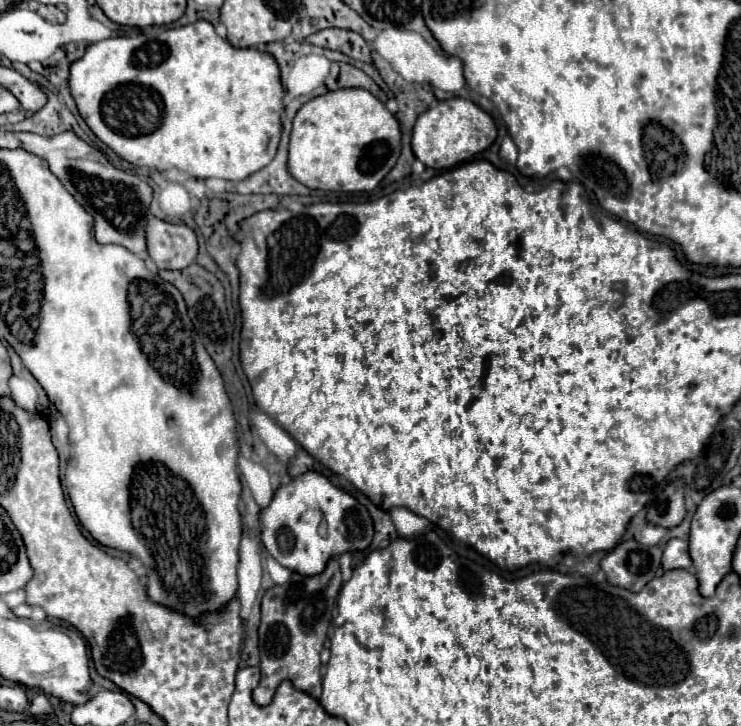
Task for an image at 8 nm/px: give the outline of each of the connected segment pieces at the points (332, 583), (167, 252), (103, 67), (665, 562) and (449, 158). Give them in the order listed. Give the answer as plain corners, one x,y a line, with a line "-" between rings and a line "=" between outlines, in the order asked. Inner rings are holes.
330,559
320,575
304,577
292,573
292,579
284,585
274,585
262,597
262,623
260,635
260,685
254,689
252,697
256,705
270,705
274,693
282,681
292,681
298,691
320,699
322,695
322,665
320,651
328,637
328,627
336,599
342,587
338,559
=
156,217
146,223
146,245
158,269
184,269
198,255
198,241
190,227
172,225
=
196,21
178,29
166,29
158,33
154,39
146,39
144,35
138,37
110,37
98,43
92,43
86,47
86,53
70,65
70,77
68,77
70,93
76,101
80,117
86,121
86,125
92,129
92,133
104,141
112,151
116,151
122,159
126,159
132,165
138,167
150,167
150,169
178,169
184,171
196,179
228,179
228,181
240,181
248,175
260,171
260,167
266,167
270,163
268,155
268,143
272,137
280,139
282,123
280,123
280,109
282,109
282,85
280,85
280,69
272,55
258,53
256,49
236,49
226,39
218,37
214,27
208,21
=
670,539
664,547
662,555
662,567
668,569
688,569
692,567
690,555
688,555
688,541
684,539
=
452,97
440,101
436,107
424,111
418,117
412,133
412,151
416,159
420,159
426,167
452,169
488,149
494,143
496,135
496,125
488,113
476,107
470,99

